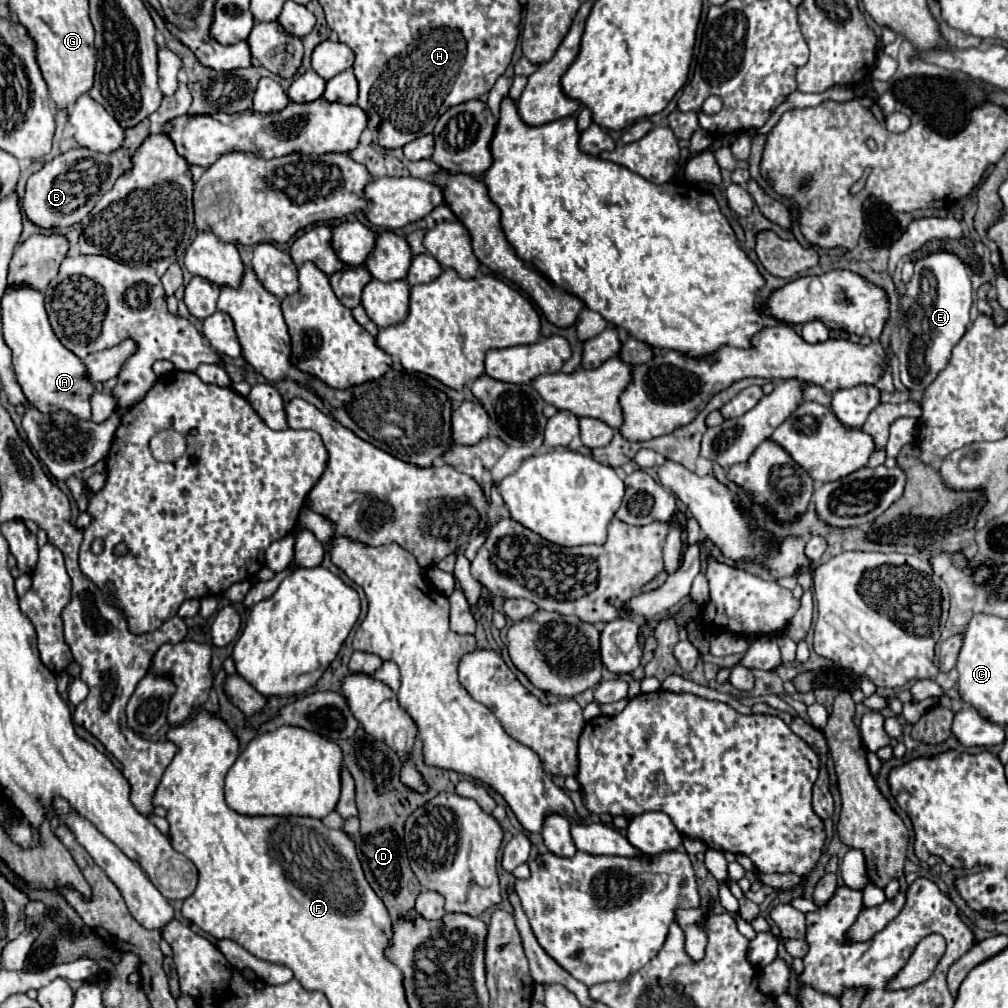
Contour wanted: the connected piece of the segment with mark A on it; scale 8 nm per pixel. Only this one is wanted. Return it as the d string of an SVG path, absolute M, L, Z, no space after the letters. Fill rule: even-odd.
M7 288L1 300L1 314L3 338L13 352L13 372L25 394L25 404L19 404L16 412L23 415L29 408L37 408L43 414L55 414L63 410L79 420L91 420L91 396L97 388L89 380L85 362L53 334L45 314L43 294L33 288Z

